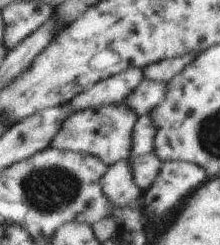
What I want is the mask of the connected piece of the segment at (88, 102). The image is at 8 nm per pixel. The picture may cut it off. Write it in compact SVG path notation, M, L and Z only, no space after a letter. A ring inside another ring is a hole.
M135 67L128 68L119 74L97 82L89 90L77 94L67 104L63 104L63 108L67 106L74 113L113 103L123 103L123 100L143 80L143 69Z

